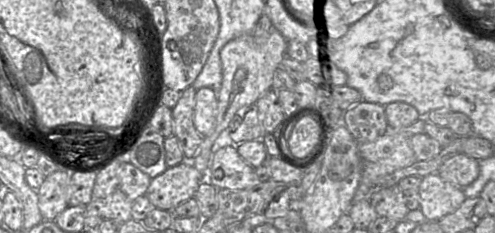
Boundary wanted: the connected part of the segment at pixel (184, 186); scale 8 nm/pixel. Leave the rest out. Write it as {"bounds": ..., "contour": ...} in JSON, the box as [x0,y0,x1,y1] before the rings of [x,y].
{"bounds":[145,161,202,211],"contour":[[[184,161],[151,179],[145,196],[154,209],[171,211],[194,198],[202,181],[201,172],[191,162]]]}

